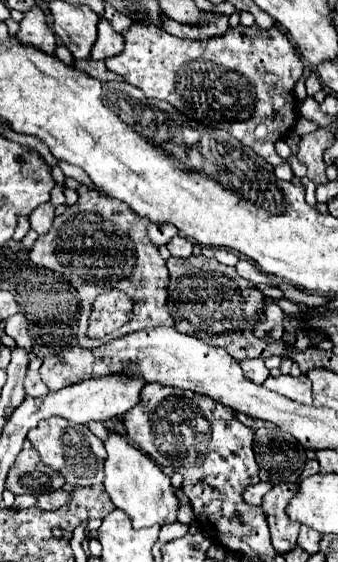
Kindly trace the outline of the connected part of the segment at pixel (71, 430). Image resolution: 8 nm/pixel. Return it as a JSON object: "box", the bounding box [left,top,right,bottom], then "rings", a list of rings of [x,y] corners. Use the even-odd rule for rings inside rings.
{"box":[27,418,105,486],"rings":[[[49,418],[45,422],[39,422],[37,428],[29,430],[27,438],[33,444],[33,448],[39,452],[41,462],[57,470],[65,478],[65,482],[73,486],[93,486],[103,482],[105,448],[103,442],[87,426],[73,424],[65,418]]]}

